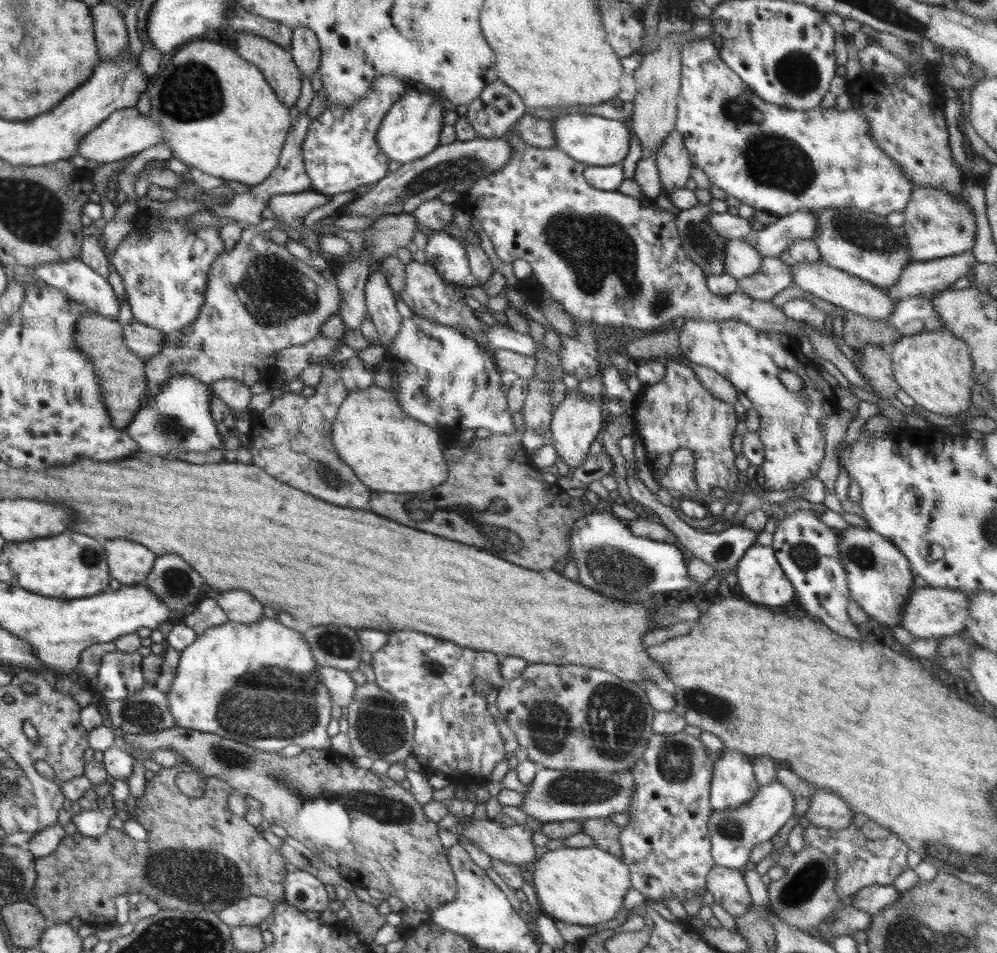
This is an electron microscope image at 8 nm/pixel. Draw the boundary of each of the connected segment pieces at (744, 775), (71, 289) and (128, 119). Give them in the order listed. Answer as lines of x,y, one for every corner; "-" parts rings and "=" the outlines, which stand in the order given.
724,750
714,764
709,801
714,811
731,811
746,804
760,788
748,756
=
80,258
54,264
50,262
46,264
36,264
34,269
31,270
33,271
33,278
42,280
54,288
59,288
67,292
67,295
70,296
72,300
78,300
80,304
87,306
89,310
95,310
98,314
107,316
108,318
118,318
120,305
114,293
114,288
107,280
104,280
100,274
97,274
92,268
86,266
=
128,107
113,112
104,123
100,123
88,136
84,136
76,155
96,163
112,163
154,147
162,142
162,134
164,131
161,130
161,126
149,116
140,115
135,107

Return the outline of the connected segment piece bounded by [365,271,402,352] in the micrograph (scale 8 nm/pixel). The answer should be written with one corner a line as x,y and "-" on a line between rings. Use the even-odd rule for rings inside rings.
382,272
369,274
365,288
365,305
372,317
379,336
379,342
386,352
400,330
401,316
396,310
394,292

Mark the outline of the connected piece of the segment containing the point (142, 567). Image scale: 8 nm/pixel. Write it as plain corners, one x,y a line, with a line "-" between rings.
108,540
108,564
111,575
124,585
138,585
152,570
156,554
130,540

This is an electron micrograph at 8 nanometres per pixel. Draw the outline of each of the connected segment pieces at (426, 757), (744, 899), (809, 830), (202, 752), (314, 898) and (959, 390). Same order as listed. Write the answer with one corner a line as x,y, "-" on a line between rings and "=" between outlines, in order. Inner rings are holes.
388,632
388,644
372,653
372,670
376,675
376,685
402,700
406,710
415,720
415,733
412,743
412,756
422,766
432,770
440,770
444,774
456,772
456,776
490,775
496,765
504,760
504,740
500,731
488,712
487,704
492,699
476,695
473,683
476,678
487,680
494,693
500,690
506,681
500,675
501,660
492,652
476,651
465,648
451,641
446,641
434,636
426,636
422,632
=
714,865
706,877
706,888
714,903
719,904
734,919
747,913
755,904
746,886
743,869
=
856,813
846,828
838,830
808,825
802,833
802,844
803,848
821,850
830,860
833,860
833,863
837,866
834,890
844,903
865,886
872,886
873,884
892,885
896,877
909,869
908,861
906,861
909,846
895,832
876,824
875,820
862,813
=
182,727
148,734
123,736
133,749
142,751
170,750
180,754
193,768
192,772
179,774
177,787
185,796
196,796
204,791
210,777
224,780
234,790
261,802
263,820
282,826
287,834
299,840
318,855
326,864
350,876
358,887
376,888
386,896
398,897
407,910
430,913
451,902
457,894
457,884
449,857
440,837
437,823
426,818
414,795
400,783
390,783
384,777
354,766
352,760
333,749
304,749
298,756
285,758
282,752
258,751
244,743
224,738
212,732
200,732
=
297,869
287,872
283,882
285,901
296,910
305,913
307,910
322,913
334,907
329,901
326,888
321,880
313,874
=
940,330
924,331
912,336
902,335
900,340
888,344
891,357
893,377
899,384
899,388
907,392
916,402
918,407
941,416
943,420
954,419
972,412
970,395
975,384
972,378
971,348
954,336
950,331

